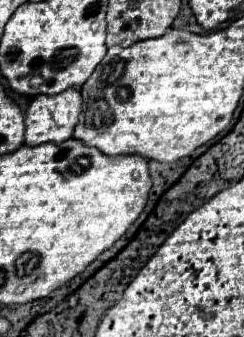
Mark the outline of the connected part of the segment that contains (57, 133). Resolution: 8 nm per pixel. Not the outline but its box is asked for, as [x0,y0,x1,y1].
[25,88,81,144]

